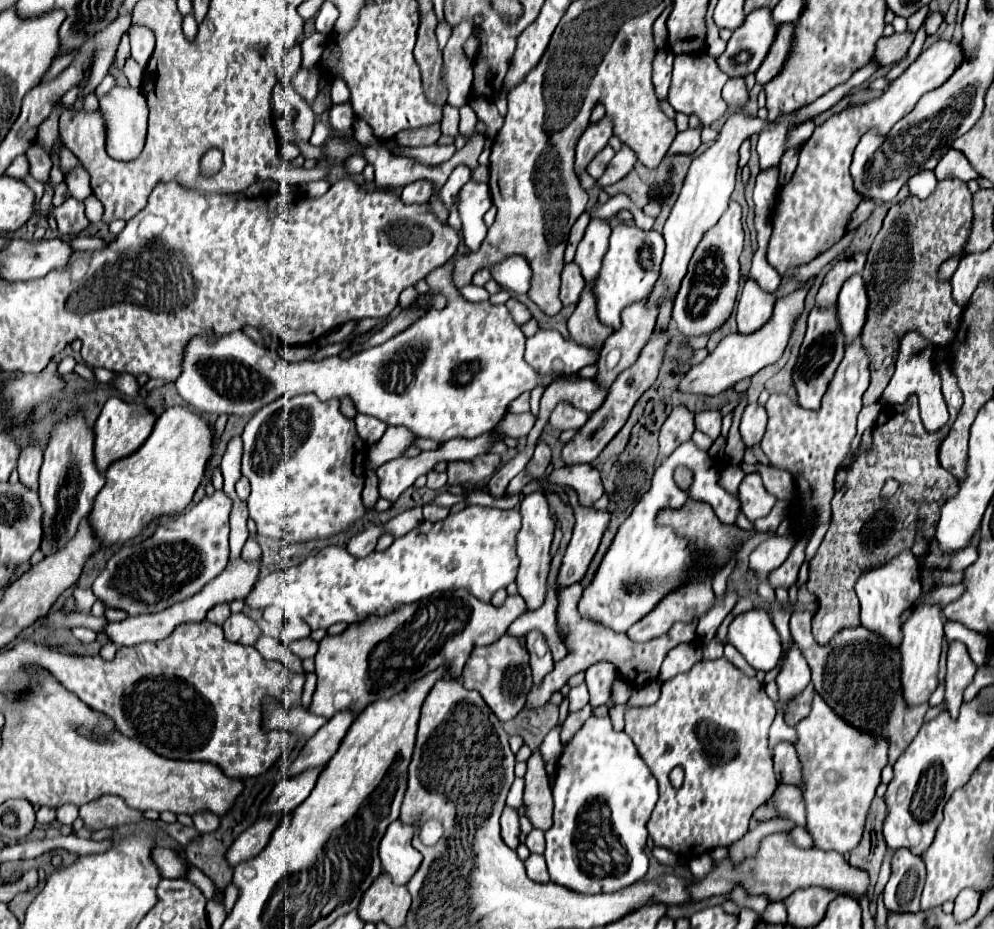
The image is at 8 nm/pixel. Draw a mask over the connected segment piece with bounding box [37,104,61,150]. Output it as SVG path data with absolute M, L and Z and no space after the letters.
M57 104L57 106L53 108L51 118L47 118L47 120L41 124L39 134L37 134L39 142L41 142L47 150L51 150L53 142L55 142L55 140L57 140L57 136L59 136L59 128L57 128L57 114L59 114L59 108L61 108L61 104Z

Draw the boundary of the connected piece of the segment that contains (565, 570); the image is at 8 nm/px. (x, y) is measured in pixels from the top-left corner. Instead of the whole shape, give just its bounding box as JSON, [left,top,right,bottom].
[557,488,609,588]

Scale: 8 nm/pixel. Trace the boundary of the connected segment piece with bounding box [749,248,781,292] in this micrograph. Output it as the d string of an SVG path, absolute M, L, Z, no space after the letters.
M757 250L755 256L753 256L753 264L751 264L751 272L749 272L749 278L755 280L759 284L759 288L763 288L765 292L775 292L781 278L779 274L775 272L775 268L771 268L765 260L765 250Z

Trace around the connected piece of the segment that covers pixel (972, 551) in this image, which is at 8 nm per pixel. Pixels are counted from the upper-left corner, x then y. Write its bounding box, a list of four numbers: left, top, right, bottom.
[950,545,977,572]

